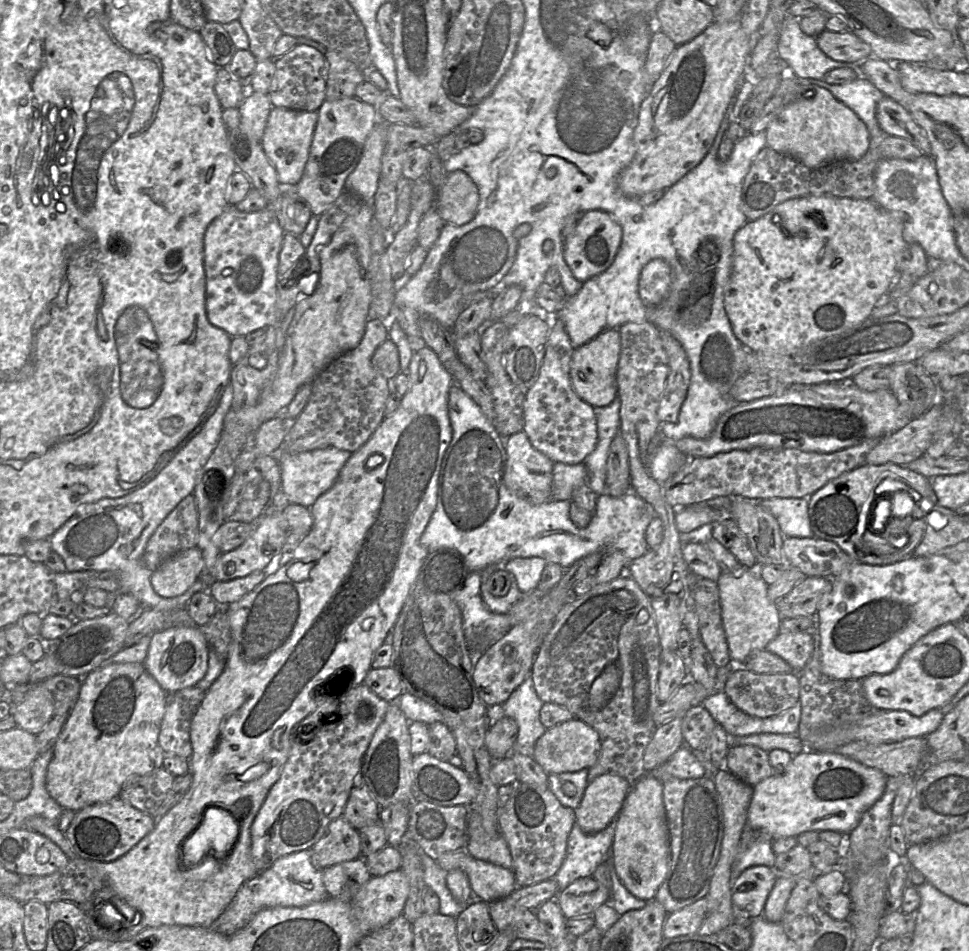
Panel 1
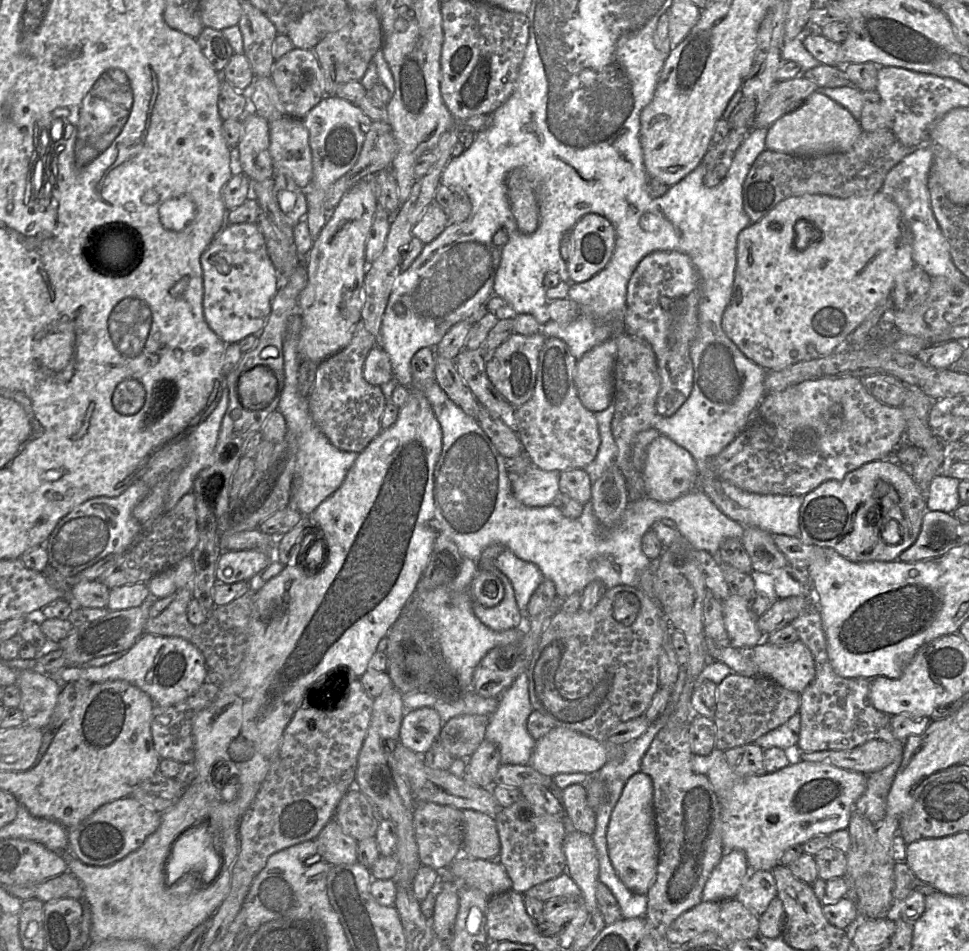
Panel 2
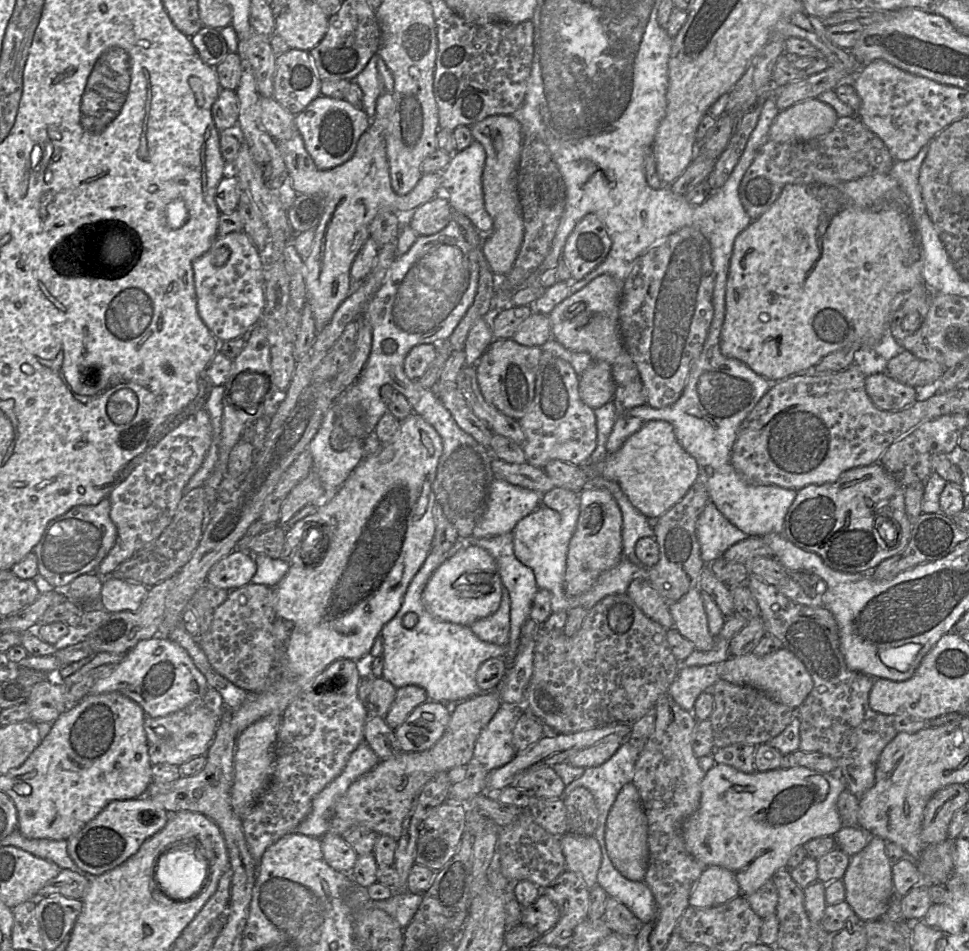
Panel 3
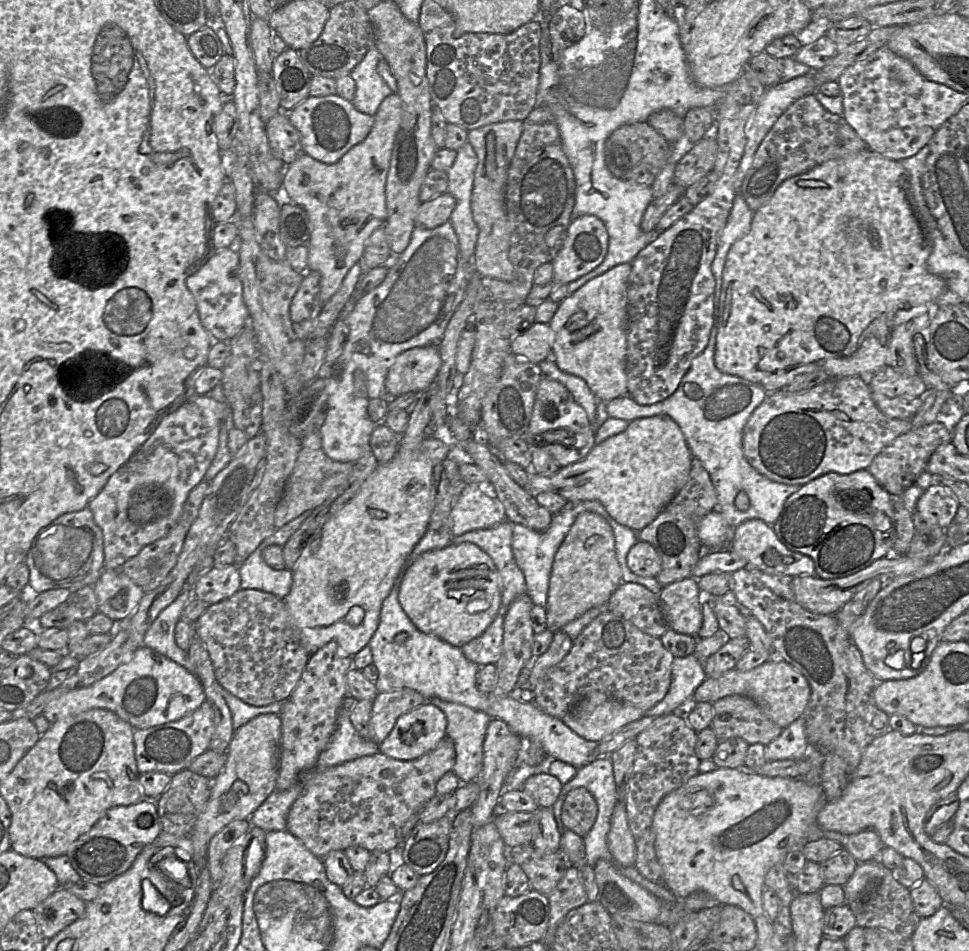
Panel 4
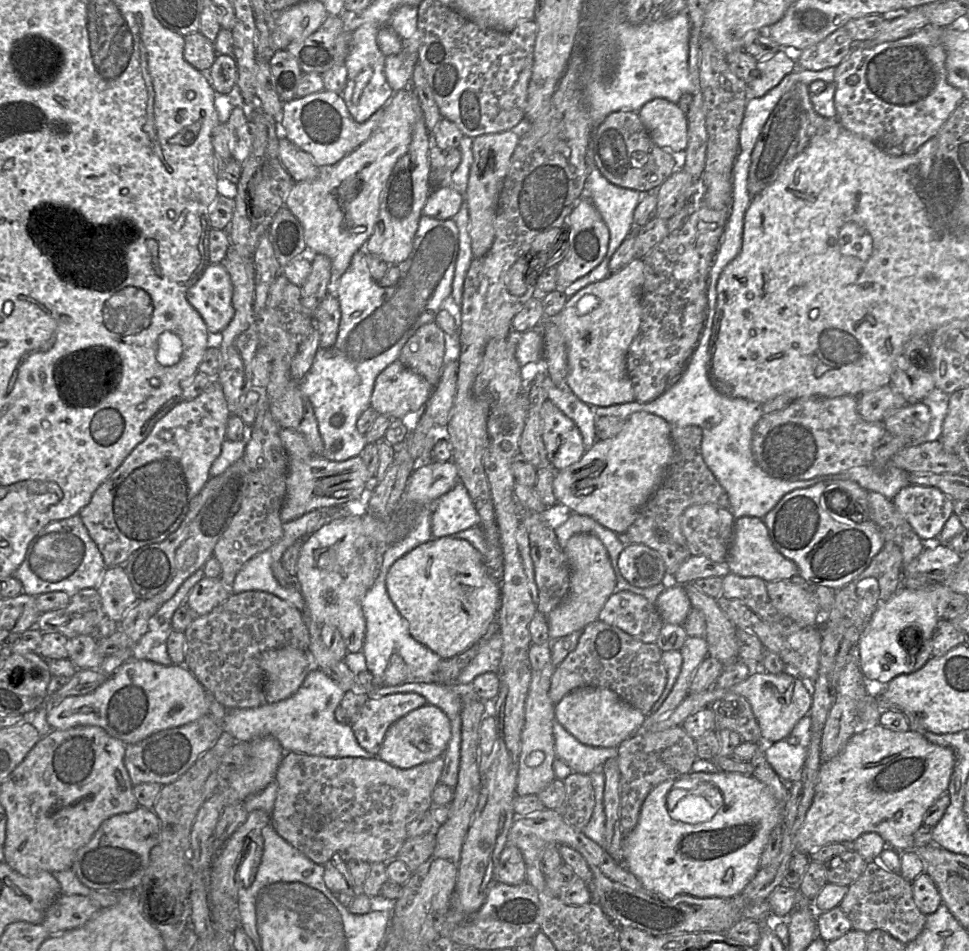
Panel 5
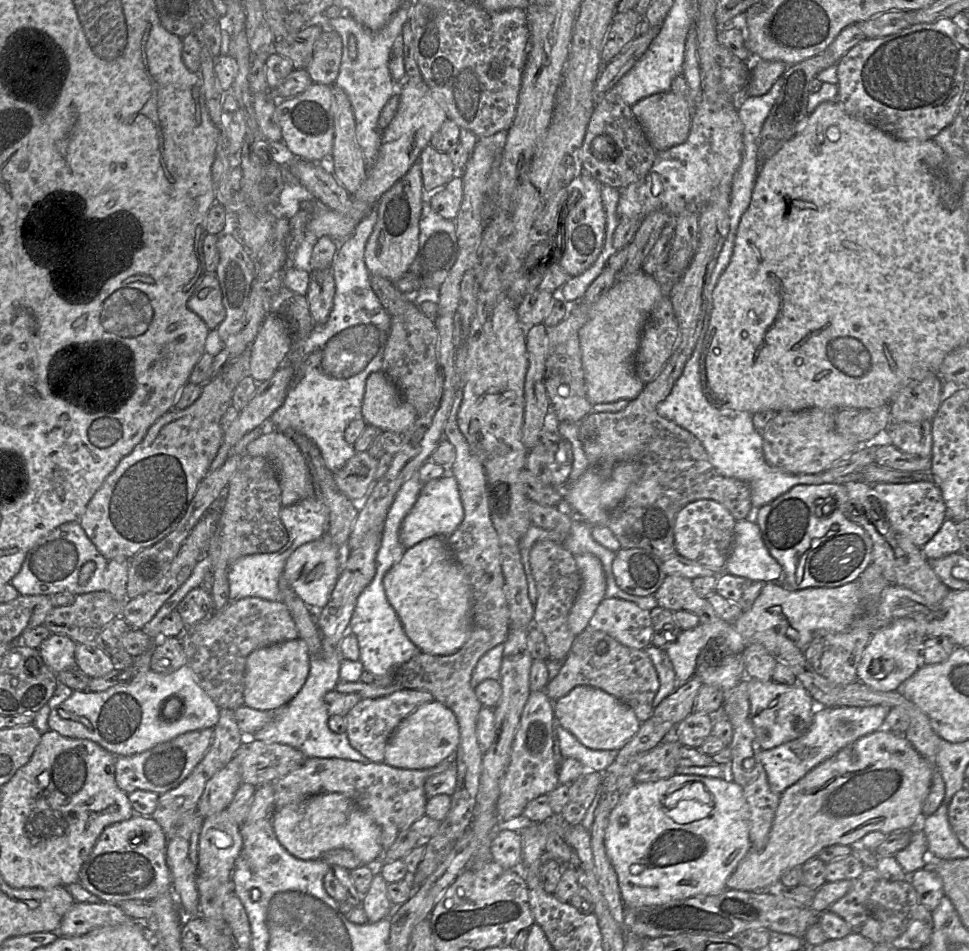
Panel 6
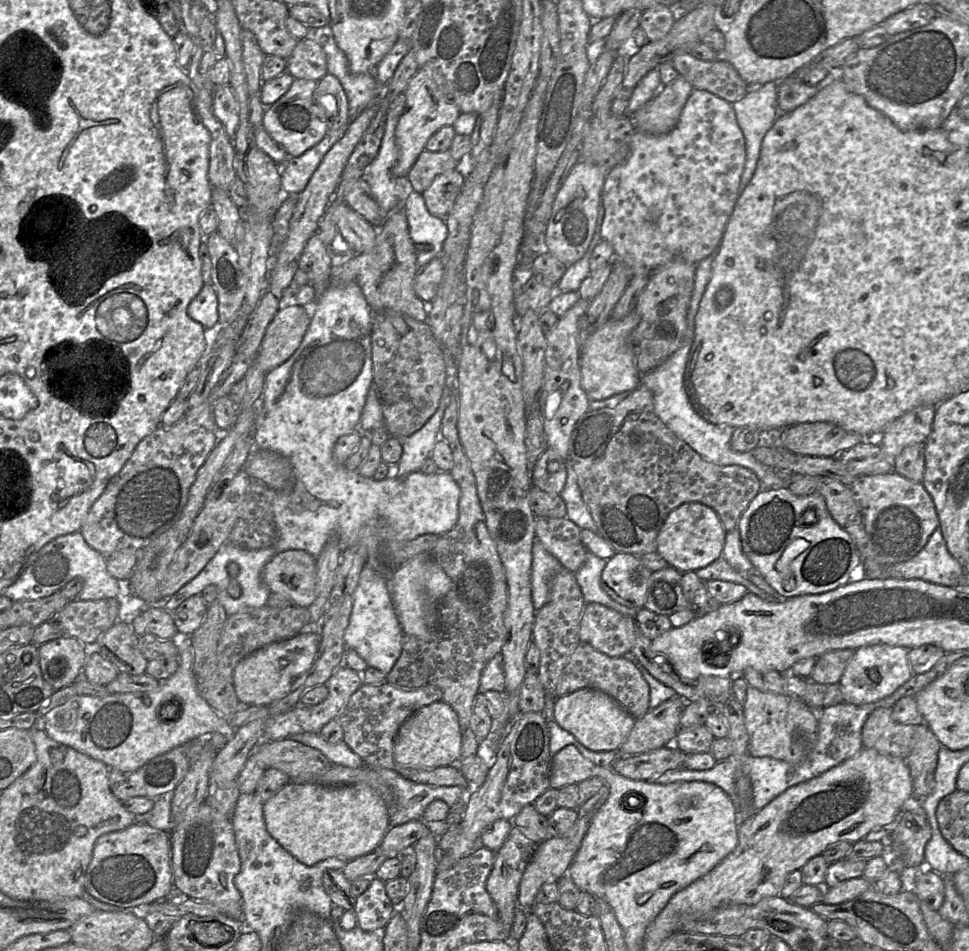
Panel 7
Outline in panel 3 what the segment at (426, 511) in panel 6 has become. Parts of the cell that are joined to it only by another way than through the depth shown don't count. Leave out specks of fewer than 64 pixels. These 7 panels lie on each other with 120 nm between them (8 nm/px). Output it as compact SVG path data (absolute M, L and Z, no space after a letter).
M494 479L488 509L473 530L473 537L492 537L512 532L515 525L541 504L544 493Z

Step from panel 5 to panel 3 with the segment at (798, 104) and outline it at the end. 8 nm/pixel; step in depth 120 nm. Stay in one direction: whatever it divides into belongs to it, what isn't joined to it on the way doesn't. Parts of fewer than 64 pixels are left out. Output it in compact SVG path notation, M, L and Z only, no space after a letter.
M840 116L828 133L807 141L775 142L768 140L745 172L739 187L743 208L752 220L764 214L788 184L837 184L874 174L890 174L895 162L883 140L855 116Z

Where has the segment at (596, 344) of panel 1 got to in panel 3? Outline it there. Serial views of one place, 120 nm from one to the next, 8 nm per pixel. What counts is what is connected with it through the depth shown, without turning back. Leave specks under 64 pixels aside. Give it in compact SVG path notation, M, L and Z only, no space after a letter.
M594 361L578 376L578 391L581 400L591 409L596 409L614 396L612 367L604 361Z

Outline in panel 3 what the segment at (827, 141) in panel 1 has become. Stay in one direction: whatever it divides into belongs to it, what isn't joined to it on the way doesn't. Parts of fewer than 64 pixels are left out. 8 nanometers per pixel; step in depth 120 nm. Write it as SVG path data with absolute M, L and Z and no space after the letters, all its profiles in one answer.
M809 98L780 111L771 124L769 140L807 141L831 131L839 115L828 104Z

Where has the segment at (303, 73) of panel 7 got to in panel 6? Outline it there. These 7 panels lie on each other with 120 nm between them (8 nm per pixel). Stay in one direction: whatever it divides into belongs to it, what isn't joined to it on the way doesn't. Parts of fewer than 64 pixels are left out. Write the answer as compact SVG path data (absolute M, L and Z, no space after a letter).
M324 31L313 45L313 55L306 71L313 83L332 86L342 59L342 39L335 31Z

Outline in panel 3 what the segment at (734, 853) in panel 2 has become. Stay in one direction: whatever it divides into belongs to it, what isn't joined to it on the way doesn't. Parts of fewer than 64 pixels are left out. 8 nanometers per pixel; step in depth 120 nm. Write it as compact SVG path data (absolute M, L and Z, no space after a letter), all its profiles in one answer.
M706 867L690 895L689 906L709 908L724 904L741 895L736 875L719 867Z

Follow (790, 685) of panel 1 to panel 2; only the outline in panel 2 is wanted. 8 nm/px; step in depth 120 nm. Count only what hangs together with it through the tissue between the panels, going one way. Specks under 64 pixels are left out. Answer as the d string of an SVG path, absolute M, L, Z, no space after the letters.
M730 673L716 687L714 747L724 751L753 743L760 736L787 722L798 712L799 704L799 693L784 688L768 677L746 677Z

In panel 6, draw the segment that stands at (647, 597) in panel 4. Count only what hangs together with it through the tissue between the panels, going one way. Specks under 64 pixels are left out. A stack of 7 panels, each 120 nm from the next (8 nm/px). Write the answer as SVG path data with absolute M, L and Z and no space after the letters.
M605 597L596 608L588 627L607 633L621 644L634 648L645 649L651 645L653 635L650 611L641 609L634 602L620 598Z

